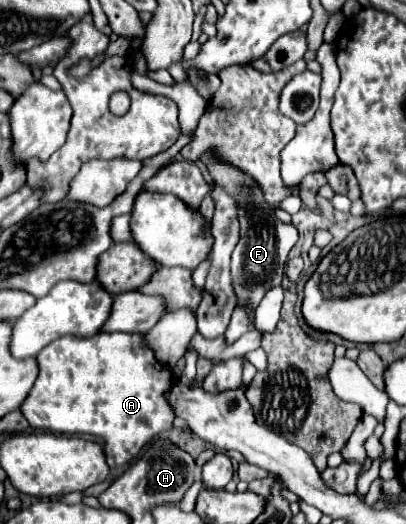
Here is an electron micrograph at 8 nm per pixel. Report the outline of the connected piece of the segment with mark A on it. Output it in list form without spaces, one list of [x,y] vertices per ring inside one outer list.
[[[98,331],[92,337],[60,337],[38,353],[40,373],[38,379],[22,403],[22,413],[32,427],[44,427],[54,433],[70,435],[94,435],[102,437],[106,445],[106,457],[110,467],[122,467],[130,463],[146,443],[172,427],[176,419],[174,409],[168,405],[168,393],[174,385],[174,373],[160,365],[148,341],[140,333],[106,333]]]

